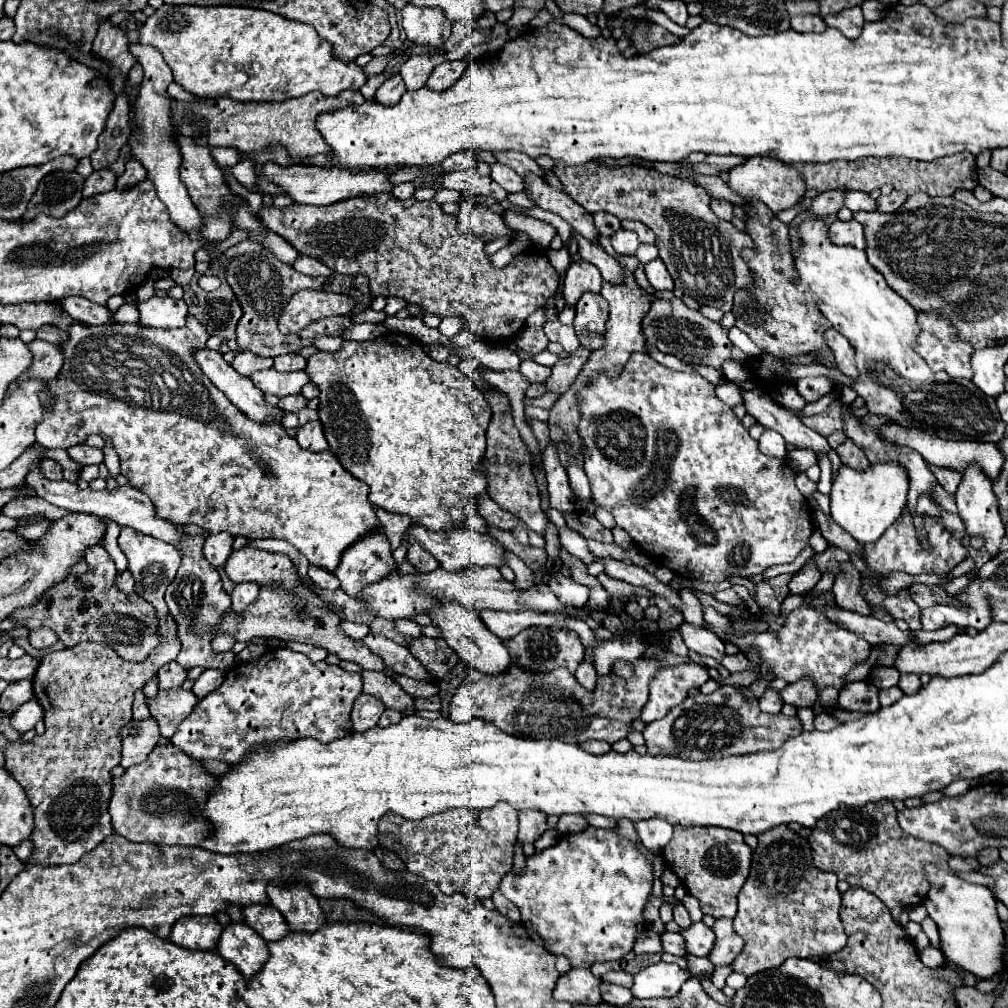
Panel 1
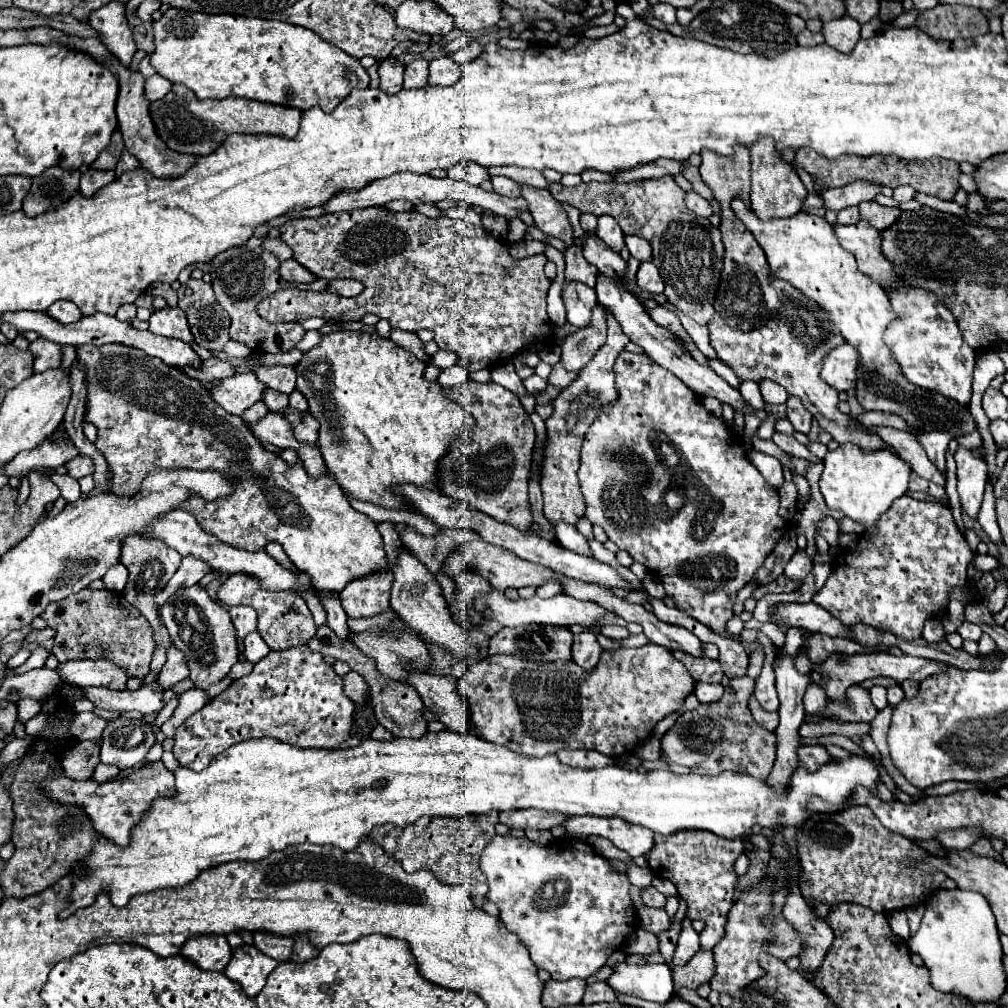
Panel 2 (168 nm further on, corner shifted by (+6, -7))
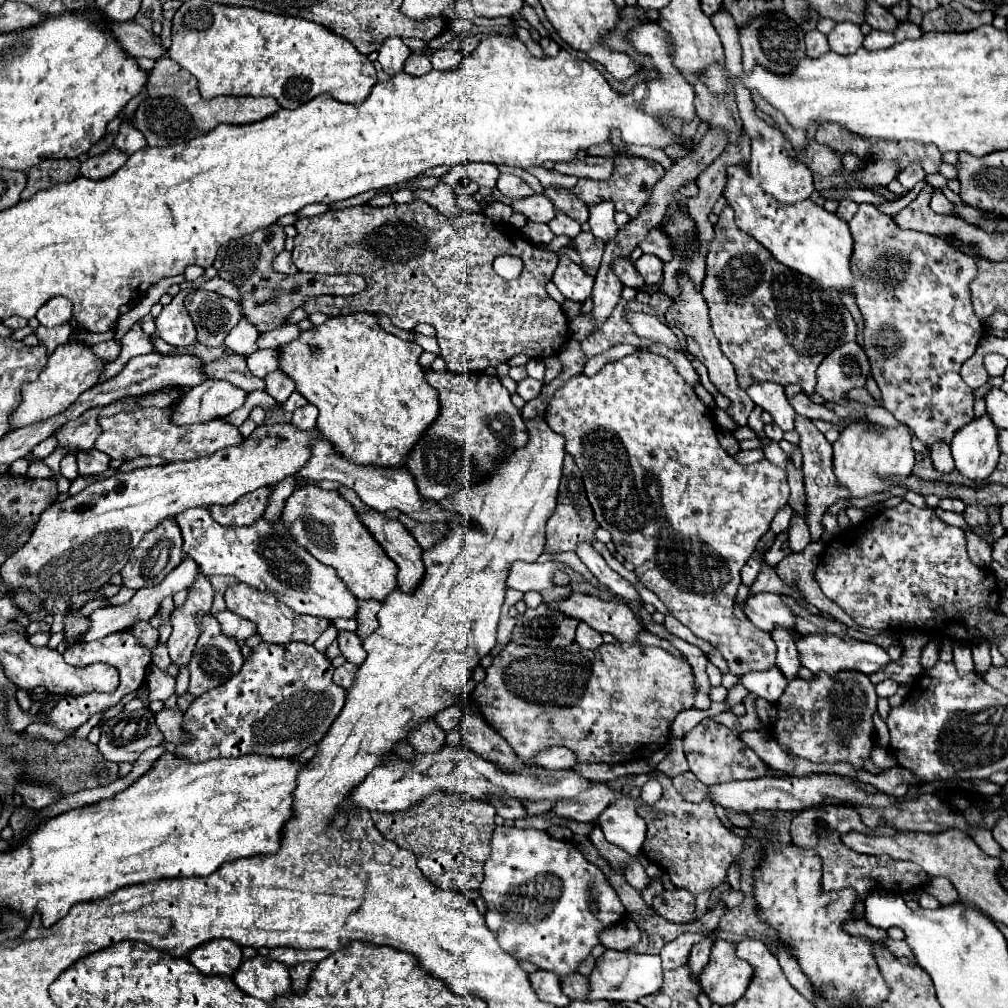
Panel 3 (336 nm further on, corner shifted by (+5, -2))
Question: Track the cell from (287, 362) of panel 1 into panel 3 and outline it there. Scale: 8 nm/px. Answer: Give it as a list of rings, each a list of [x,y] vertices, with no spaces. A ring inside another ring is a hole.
[[[280,369],[272,371],[264,377],[266,381],[266,391],[268,395],[272,395],[280,405],[290,397],[290,393],[294,391],[294,381],[290,377],[286,377]]]

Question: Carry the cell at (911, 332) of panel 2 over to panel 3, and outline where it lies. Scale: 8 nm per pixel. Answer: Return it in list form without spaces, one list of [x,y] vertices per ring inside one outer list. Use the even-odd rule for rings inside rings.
[[[862,203],[848,225],[854,237],[852,271],[856,277],[856,305],[866,321],[864,351],[882,391],[882,405],[900,423],[906,423],[926,447],[932,447],[940,439],[950,443],[954,433],[974,419],[974,395],[962,381],[960,367],[974,355],[982,337],[982,323],[972,313],[968,289],[968,283],[976,277],[976,263],[972,257],[946,245],[940,237],[900,229],[892,217],[880,213],[870,203]]]

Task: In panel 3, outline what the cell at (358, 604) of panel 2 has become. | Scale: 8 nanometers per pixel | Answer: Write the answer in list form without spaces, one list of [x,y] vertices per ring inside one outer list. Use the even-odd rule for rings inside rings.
[[[358,599],[358,611],[356,611],[356,619],[358,619],[358,637],[366,637],[368,633],[372,633],[378,625],[376,621],[376,613],[380,609],[380,603],[376,599],[368,599],[368,601],[360,601]]]

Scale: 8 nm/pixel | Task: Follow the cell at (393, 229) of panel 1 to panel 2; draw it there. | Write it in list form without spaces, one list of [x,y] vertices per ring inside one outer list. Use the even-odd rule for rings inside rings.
[[[363,208],[341,214],[325,214],[321,218],[291,220],[281,226],[281,232],[281,240],[293,250],[293,258],[311,274],[325,280],[353,278],[359,280],[365,290],[357,297],[345,298],[321,292],[305,292],[299,288],[281,288],[275,294],[263,298],[257,306],[259,316],[269,322],[301,322],[311,316],[348,322],[360,321],[368,313],[377,314],[389,320],[391,328],[405,332],[417,332],[421,328],[433,330],[439,350],[455,352],[457,364],[463,366],[467,374],[473,374],[481,368],[491,368],[493,364],[515,356],[535,342],[549,344],[555,334],[555,326],[549,322],[545,302],[547,290],[551,286],[543,272],[547,262],[545,254],[513,260],[509,256],[507,244],[491,236],[483,226],[467,226],[463,220],[427,218],[415,210],[389,212],[387,208]],[[505,268],[509,268],[511,274],[501,274]]]

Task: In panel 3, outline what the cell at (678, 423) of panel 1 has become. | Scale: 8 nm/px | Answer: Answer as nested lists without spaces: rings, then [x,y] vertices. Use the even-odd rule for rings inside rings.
[[[636,351],[632,355],[626,355],[626,357],[618,359],[618,361],[606,363],[594,377],[586,377],[586,375],[572,377],[560,391],[556,391],[554,399],[550,401],[548,411],[546,411],[546,423],[550,425],[552,431],[562,433],[566,437],[566,451],[574,457],[576,465],[582,471],[586,495],[588,495],[588,501],[594,509],[598,525],[610,531],[618,553],[626,561],[634,563],[634,567],[636,567],[634,571],[640,577],[640,581],[660,597],[660,601],[668,607],[668,611],[680,623],[684,623],[696,637],[712,643],[724,655],[724,659],[728,661],[728,669],[732,671],[732,674],[742,676],[750,673],[750,671],[772,669],[774,659],[776,659],[776,645],[774,645],[770,633],[764,633],[762,629],[756,629],[756,625],[752,625],[748,621],[738,621],[732,613],[732,605],[734,605],[734,599],[736,599],[736,591],[740,587],[740,569],[746,565],[750,555],[756,551],[758,539],[770,529],[772,517],[776,515],[778,507],[788,503],[790,489],[788,489],[788,483],[786,483],[786,471],[782,471],[780,467],[772,465],[766,459],[762,463],[754,463],[754,465],[736,463],[734,457],[730,457],[718,443],[712,413],[698,399],[694,389],[690,385],[686,385],[684,379],[676,373],[674,365],[666,357],[662,357],[658,353],[652,353],[652,351]]]

